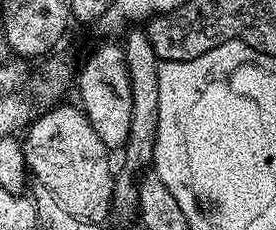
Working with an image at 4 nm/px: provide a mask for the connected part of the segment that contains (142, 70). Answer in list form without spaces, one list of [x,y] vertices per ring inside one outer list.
[[[140,28],[131,30],[134,31],[122,42],[125,52],[125,66],[129,72],[129,87],[132,90],[132,125],[128,128],[128,140],[120,154],[126,167],[123,168],[122,174],[120,170],[114,183],[114,196],[119,203],[121,201],[130,203],[135,201],[136,178],[133,178],[133,174],[137,175],[143,168],[149,167],[153,163],[156,132],[160,124],[158,76],[160,60],[155,56],[155,49],[152,48],[151,41],[148,40],[145,31]]]

